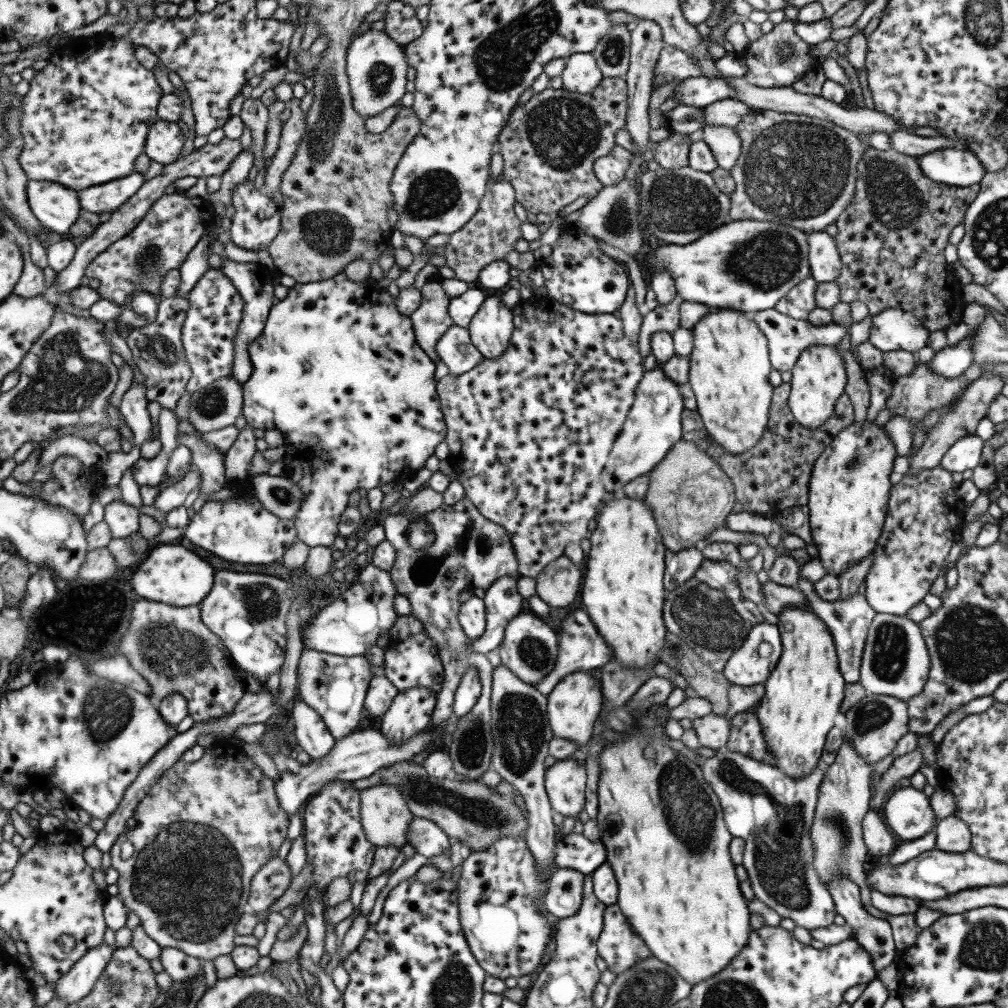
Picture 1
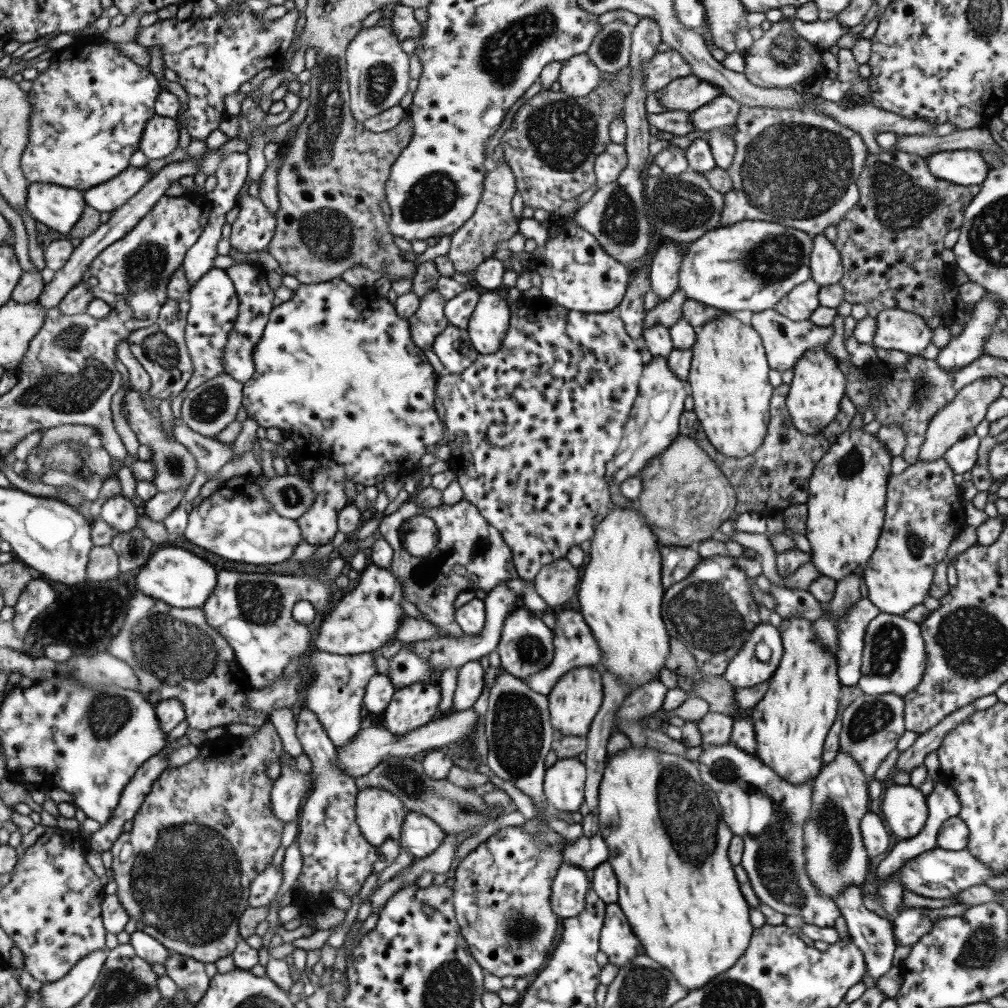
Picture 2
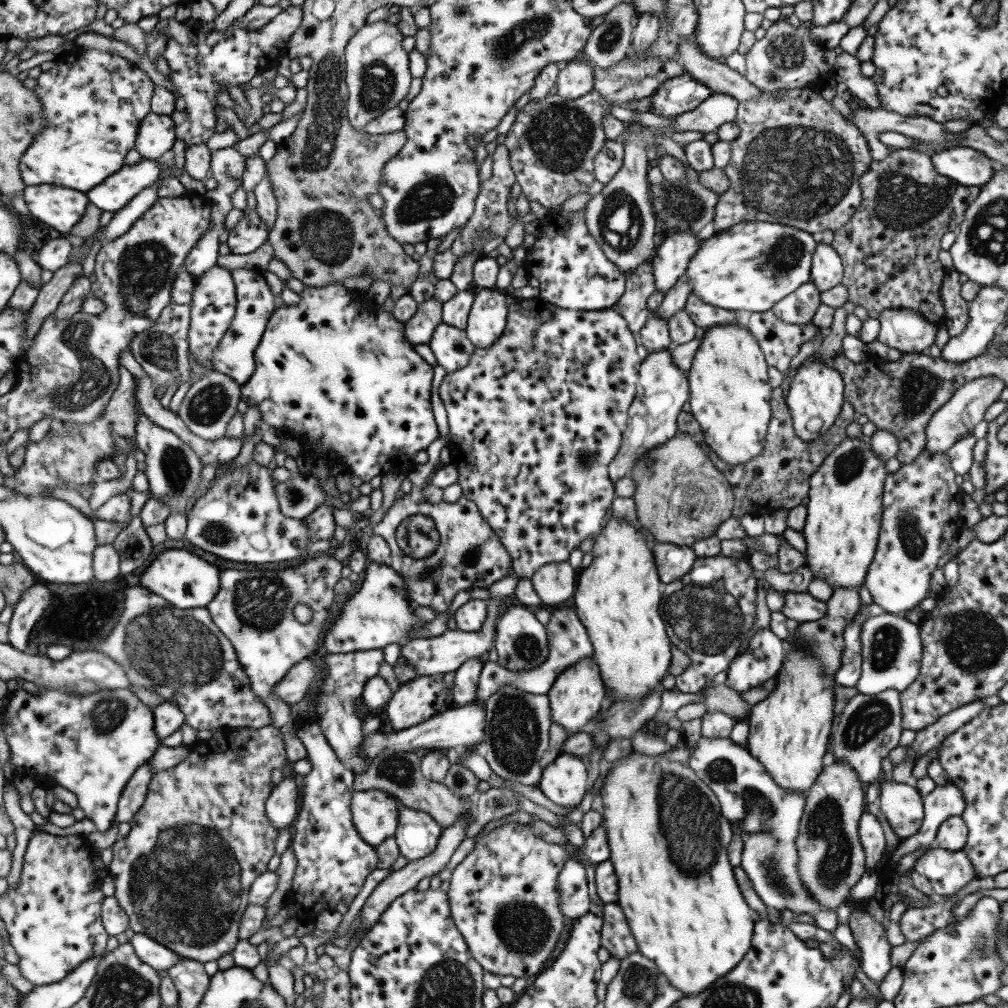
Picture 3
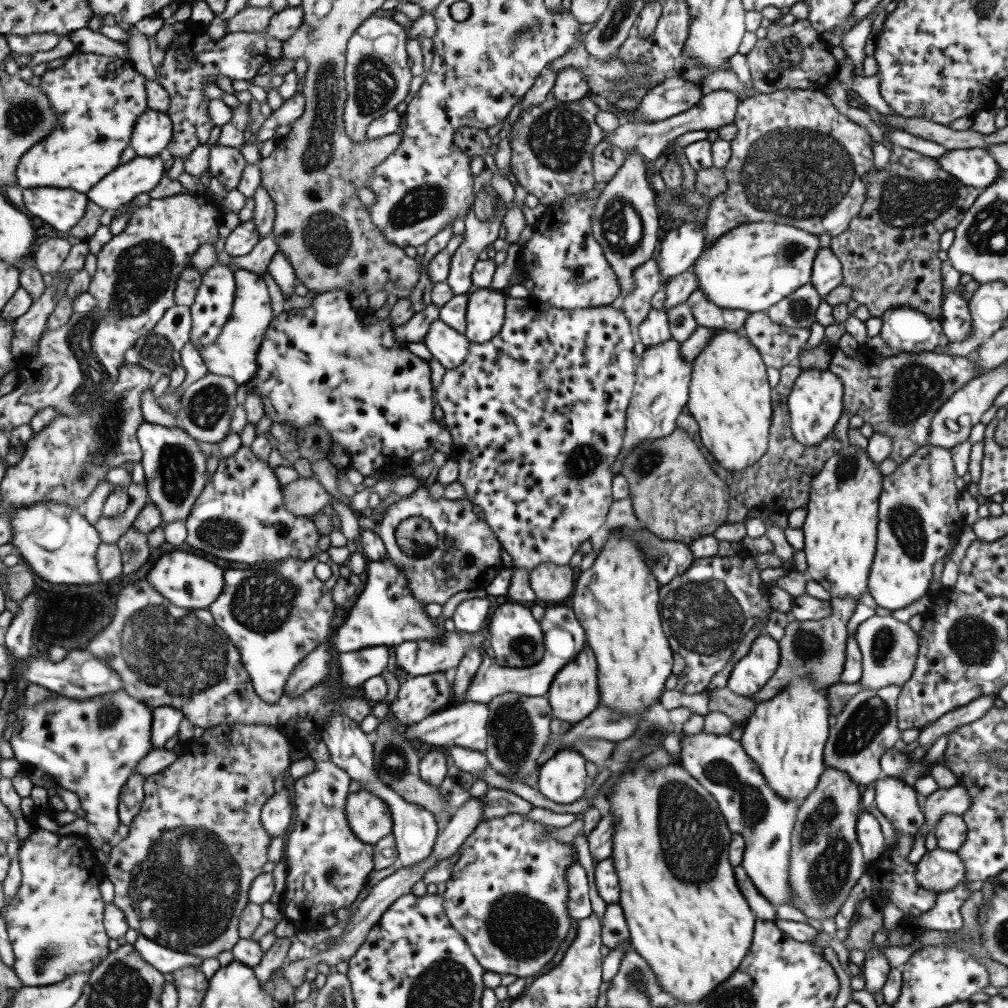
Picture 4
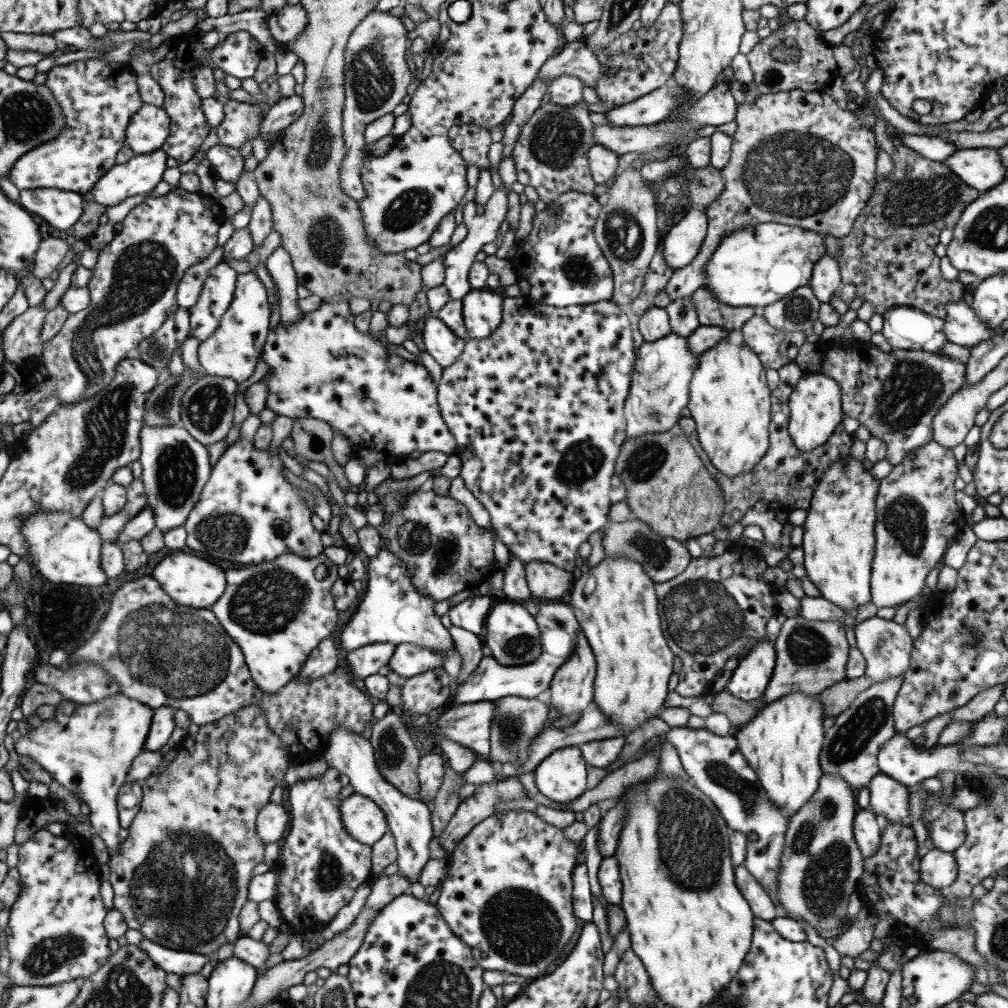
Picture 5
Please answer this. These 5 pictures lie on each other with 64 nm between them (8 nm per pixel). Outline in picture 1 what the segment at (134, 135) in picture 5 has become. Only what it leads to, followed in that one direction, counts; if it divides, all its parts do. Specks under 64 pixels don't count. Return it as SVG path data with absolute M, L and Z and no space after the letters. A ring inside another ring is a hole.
M156 119L147 132L143 153L153 162L165 166L178 160L184 140L176 123Z

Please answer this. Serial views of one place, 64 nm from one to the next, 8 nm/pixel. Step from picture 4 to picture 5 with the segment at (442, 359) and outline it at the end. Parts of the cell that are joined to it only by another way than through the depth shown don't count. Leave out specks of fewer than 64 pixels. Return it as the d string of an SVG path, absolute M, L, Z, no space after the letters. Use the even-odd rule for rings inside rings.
M436 316L423 322L420 335L425 352L441 367L451 366L463 352L464 339L455 336Z

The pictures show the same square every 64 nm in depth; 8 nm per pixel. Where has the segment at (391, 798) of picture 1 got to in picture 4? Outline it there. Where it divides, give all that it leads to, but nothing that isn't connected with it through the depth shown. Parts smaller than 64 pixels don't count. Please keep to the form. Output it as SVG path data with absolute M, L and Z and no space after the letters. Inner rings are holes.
M367 791L349 793L345 798L345 818L355 837L373 845L391 832L391 811L387 803Z

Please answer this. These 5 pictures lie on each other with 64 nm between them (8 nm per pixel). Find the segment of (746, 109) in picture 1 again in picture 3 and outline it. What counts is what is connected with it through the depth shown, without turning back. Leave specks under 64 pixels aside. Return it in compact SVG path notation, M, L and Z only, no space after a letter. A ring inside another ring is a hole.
M711 93L696 108L675 116L672 132L715 132L721 124L735 122L738 102L729 94Z

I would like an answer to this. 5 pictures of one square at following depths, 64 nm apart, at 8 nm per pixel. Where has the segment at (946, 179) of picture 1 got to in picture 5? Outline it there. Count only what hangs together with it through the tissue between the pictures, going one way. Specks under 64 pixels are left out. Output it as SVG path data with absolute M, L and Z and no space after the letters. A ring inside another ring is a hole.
M997 148L956 150L942 163L967 186L979 192L999 184L1005 176Z

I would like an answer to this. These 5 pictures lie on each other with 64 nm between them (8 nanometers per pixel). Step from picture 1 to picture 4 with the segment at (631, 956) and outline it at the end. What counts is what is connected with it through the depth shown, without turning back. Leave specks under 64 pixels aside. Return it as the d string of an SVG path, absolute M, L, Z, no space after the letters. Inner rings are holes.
M616 902L606 904L601 919L600 940L609 950L626 945L625 953L631 952L626 920L621 907Z

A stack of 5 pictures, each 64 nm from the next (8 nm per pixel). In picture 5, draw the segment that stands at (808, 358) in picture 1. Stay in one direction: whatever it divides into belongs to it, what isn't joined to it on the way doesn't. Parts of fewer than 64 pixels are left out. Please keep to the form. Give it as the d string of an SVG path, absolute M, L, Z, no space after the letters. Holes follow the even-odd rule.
M803 373L788 398L787 433L794 446L805 453L823 445L837 428L844 414L840 407L839 385L823 373Z

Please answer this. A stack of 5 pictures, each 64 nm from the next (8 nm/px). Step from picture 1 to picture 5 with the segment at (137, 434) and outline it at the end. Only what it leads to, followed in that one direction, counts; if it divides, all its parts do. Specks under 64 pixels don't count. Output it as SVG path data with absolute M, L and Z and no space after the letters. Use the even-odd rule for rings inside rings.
M143 424L139 429L139 447L140 482L147 500L145 506L151 508L155 518L155 529L163 533L184 525L210 476L205 446L191 438L182 426L149 427Z

